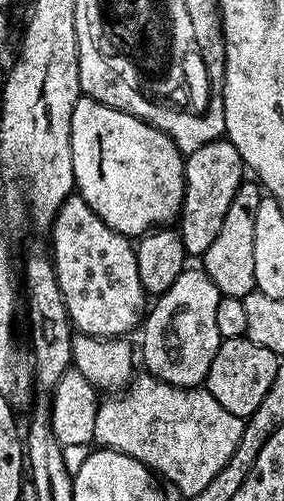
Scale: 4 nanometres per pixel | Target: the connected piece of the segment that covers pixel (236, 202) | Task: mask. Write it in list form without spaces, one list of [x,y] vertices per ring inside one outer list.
[[[244,179],[229,203],[229,212],[225,215],[225,223],[221,223],[221,232],[213,239],[209,251],[201,255],[201,268],[207,272],[209,279],[218,287],[220,294],[225,297],[244,297],[256,292],[253,271],[253,242],[255,242],[257,206],[265,196],[258,180]]]

